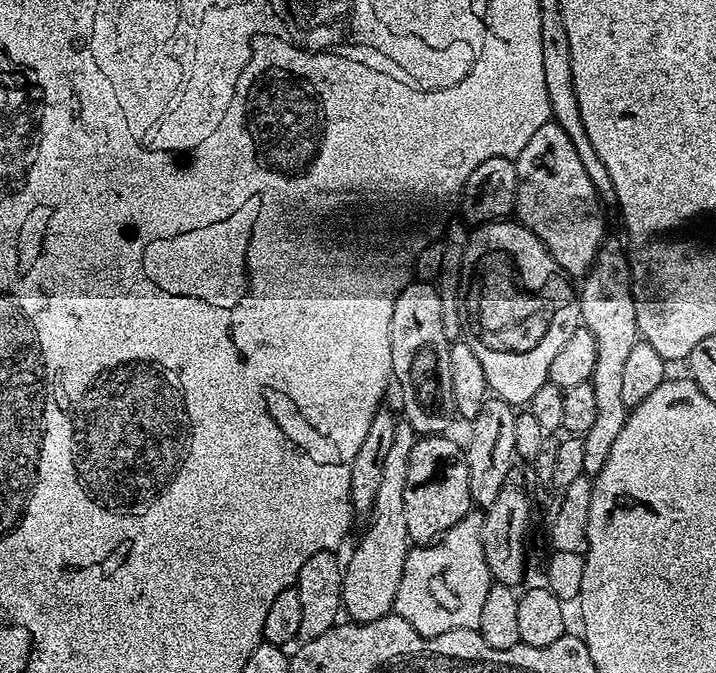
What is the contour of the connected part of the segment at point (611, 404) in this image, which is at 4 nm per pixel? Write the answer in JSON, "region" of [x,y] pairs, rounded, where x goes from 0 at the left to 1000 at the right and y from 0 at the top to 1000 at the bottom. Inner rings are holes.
{"region":[[[855,360],[845,361],[827,397],[809,418],[807,450],[814,486],[821,487],[824,496],[830,496],[832,510],[832,536],[824,566],[830,579],[832,614],[824,639],[813,648],[816,657],[813,692],[817,703],[831,704],[841,698],[846,675],[852,672],[858,651],[863,651],[863,643],[869,639],[880,611],[869,597],[869,554],[880,520],[891,508],[891,495],[883,441],[883,409],[870,367],[859,368]]]}

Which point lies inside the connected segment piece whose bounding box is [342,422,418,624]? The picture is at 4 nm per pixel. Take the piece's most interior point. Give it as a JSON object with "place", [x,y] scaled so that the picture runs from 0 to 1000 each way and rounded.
{"place":[518,859]}

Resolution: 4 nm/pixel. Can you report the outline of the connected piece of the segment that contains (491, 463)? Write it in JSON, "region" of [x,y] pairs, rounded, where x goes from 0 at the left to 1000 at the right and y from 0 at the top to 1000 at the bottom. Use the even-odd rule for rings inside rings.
{"region":[[[682,591],[668,609],[665,620],[656,626],[659,643],[654,648],[648,685],[654,689],[661,750],[672,756],[680,758],[690,746],[690,740],[696,740],[696,734],[705,724],[707,704],[718,694],[718,685],[722,682],[718,627],[722,617],[722,608],[716,602],[704,594]]]}

